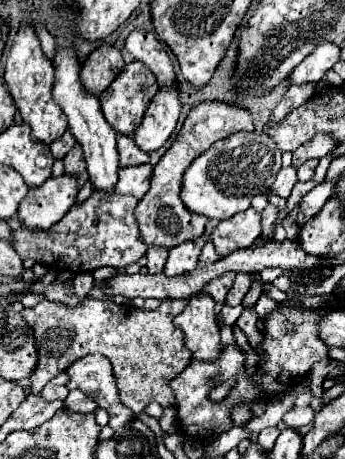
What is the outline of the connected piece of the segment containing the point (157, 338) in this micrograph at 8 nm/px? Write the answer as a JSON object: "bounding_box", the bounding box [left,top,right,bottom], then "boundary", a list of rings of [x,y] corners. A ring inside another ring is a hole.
{"bounding_box":[22,298,190,414],"boundary":[[[86,298],[80,306],[68,308],[58,302],[42,300],[34,308],[24,308],[22,318],[34,330],[38,350],[38,366],[30,376],[32,392],[40,392],[48,380],[68,370],[78,358],[88,354],[104,354],[110,358],[116,376],[120,400],[140,414],[150,402],[168,408],[174,406],[170,382],[190,364],[190,352],[184,346],[184,334],[174,326],[174,318],[186,308],[186,300],[162,300],[156,310],[138,310],[130,304],[114,304],[112,300]]]}

